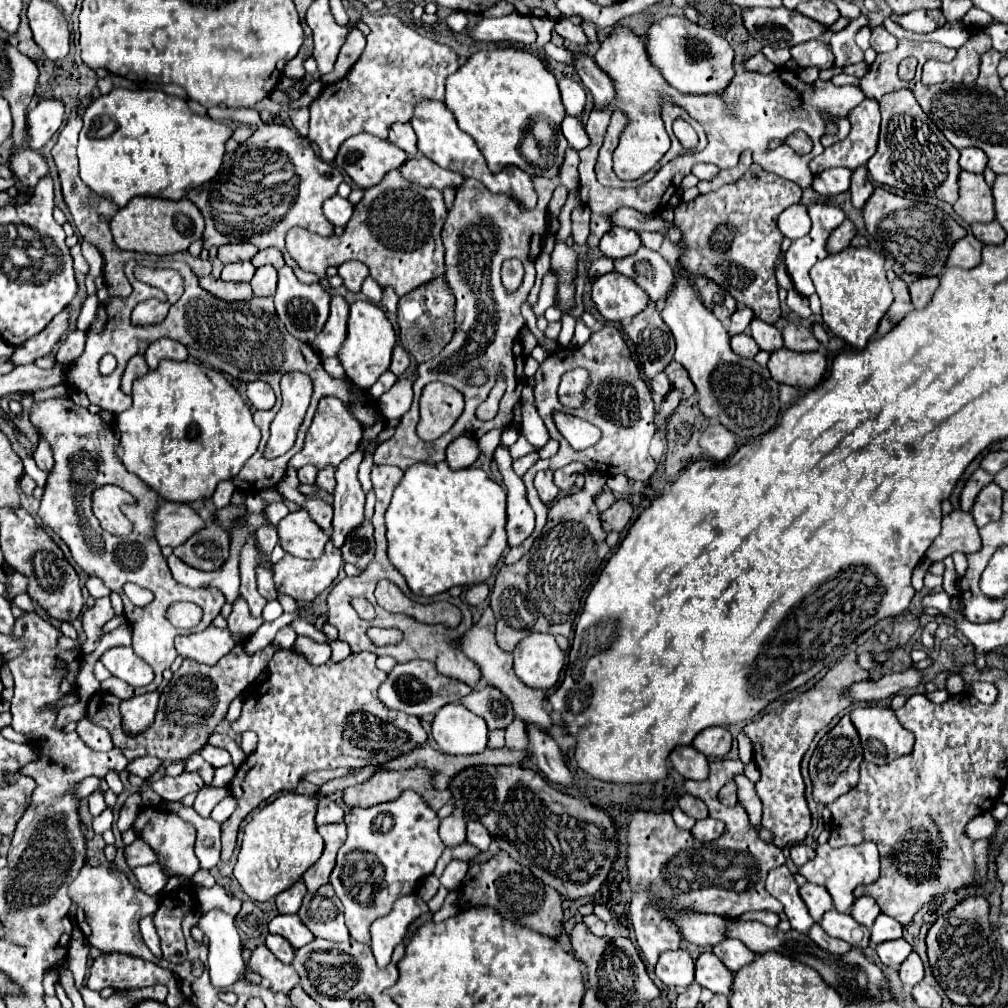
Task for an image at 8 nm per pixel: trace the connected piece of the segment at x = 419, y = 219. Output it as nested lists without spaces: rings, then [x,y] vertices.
[[[392,170],[380,184],[364,190],[364,198],[354,206],[354,214],[340,236],[322,238],[304,228],[292,228],[286,236],[286,250],[302,270],[318,274],[320,280],[326,278],[328,266],[340,266],[348,260],[364,262],[382,288],[394,288],[398,296],[404,296],[444,276],[440,232],[446,212],[440,190],[406,184],[400,172]]]

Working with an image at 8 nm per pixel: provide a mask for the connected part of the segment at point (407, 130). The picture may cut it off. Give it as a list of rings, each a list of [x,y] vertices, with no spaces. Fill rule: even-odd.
[[[392,124],[388,140],[392,144],[396,144],[398,148],[402,148],[408,156],[414,156],[418,152],[416,136],[414,136],[414,130],[410,128],[410,124]]]

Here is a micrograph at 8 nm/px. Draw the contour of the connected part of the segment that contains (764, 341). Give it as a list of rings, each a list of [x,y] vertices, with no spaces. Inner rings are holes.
[[[758,318],[752,320],[752,324],[750,324],[750,334],[752,334],[752,338],[756,340],[756,344],[760,346],[760,350],[776,352],[776,350],[780,350],[780,348],[784,346],[784,342],[782,342],[782,332],[780,332],[776,326],[766,324],[766,322],[758,320]]]

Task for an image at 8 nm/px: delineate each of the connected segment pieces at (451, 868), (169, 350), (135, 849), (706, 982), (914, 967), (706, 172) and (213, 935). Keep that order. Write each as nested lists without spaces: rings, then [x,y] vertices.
[[[452,860],[452,862],[446,866],[444,874],[440,876],[440,884],[442,884],[444,888],[448,888],[448,890],[456,890],[456,888],[460,886],[460,882],[464,880],[468,868],[470,868],[470,862],[468,862],[468,860]]]
[[[160,338],[160,340],[156,340],[156,342],[152,342],[152,344],[148,346],[144,358],[146,358],[148,368],[150,368],[150,370],[156,370],[156,366],[158,366],[160,360],[168,358],[168,360],[182,362],[182,360],[188,358],[188,352],[186,352],[186,348],[184,348],[180,342],[170,340],[170,338]]]
[[[136,839],[131,845],[127,846],[124,855],[128,866],[132,869],[157,862],[156,854],[140,839]]]
[[[702,954],[696,960],[696,982],[714,994],[730,996],[732,988],[732,972],[722,966],[718,956],[714,954]]]
[[[912,952],[906,962],[902,962],[900,966],[900,980],[902,984],[906,986],[916,986],[918,982],[924,980],[924,966],[922,966],[922,960],[916,952]]]
[[[696,164],[696,166],[692,168],[692,174],[698,176],[700,180],[710,180],[710,178],[714,178],[718,172],[720,172],[720,170],[718,170],[718,166],[714,166],[714,164]]]
[[[212,910],[202,914],[198,928],[208,938],[208,968],[212,984],[216,988],[230,988],[246,974],[244,950],[234,918],[220,910]]]

